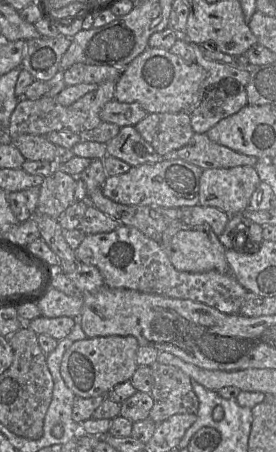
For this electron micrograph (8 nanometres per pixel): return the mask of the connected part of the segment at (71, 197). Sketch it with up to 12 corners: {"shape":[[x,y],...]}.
{"shape":[[56,170],[39,187],[37,213],[59,219],[77,177]]}

